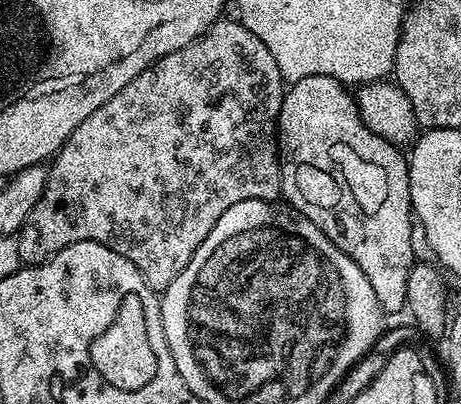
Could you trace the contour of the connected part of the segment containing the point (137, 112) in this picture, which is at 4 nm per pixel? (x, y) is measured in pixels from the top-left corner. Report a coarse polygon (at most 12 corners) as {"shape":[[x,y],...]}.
{"shape":[[238,19],[47,168],[23,264],[97,242],[156,294],[281,196],[285,81]]}

